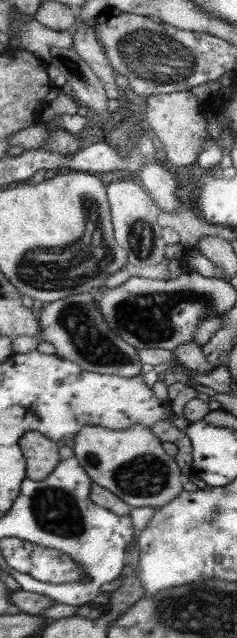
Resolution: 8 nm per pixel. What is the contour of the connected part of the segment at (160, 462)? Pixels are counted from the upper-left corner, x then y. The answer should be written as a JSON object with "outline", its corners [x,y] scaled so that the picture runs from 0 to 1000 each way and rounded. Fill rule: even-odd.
{"outline":[[[591,663],[532,672],[363,666],[321,680],[304,705],[388,755],[451,765],[561,796],[692,795],[772,770],[743,719],[692,707],[684,691],[641,672]]]}

